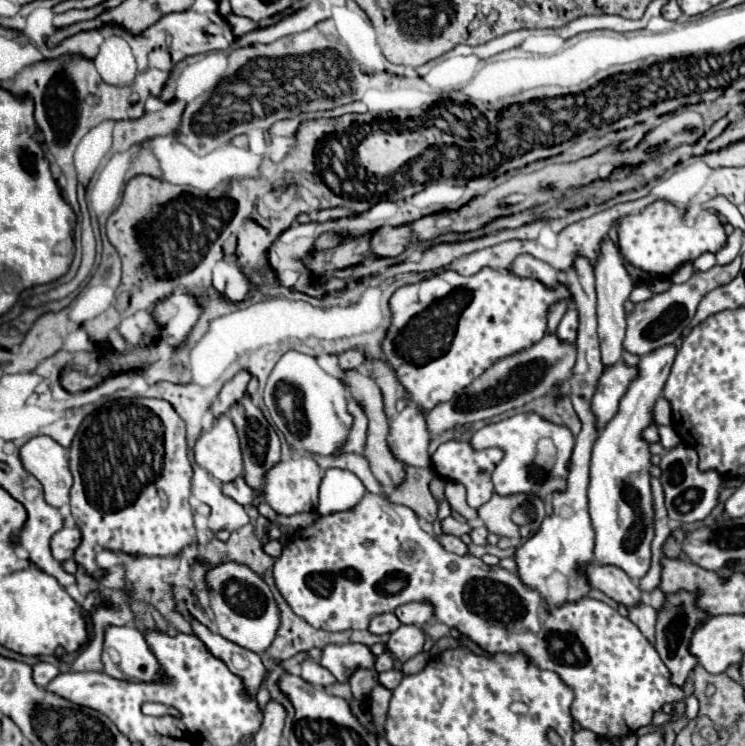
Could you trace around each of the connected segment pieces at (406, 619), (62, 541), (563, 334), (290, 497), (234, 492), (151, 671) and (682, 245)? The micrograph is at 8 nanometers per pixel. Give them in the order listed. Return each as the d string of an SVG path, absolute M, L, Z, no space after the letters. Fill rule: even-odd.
M411 602L411 604L401 604L395 610L395 616L399 618L401 624L415 624L421 626L425 622L431 620L433 616L433 608L429 604L419 604L419 602Z
M61 528L53 538L51 538L51 552L53 552L53 558L63 562L63 560L69 560L75 552L75 548L79 546L81 542L81 532L77 528Z
M569 308L557 326L557 336L565 342L575 342L577 324L579 324L579 312L575 312L575 308Z
M299 456L285 462L279 462L267 472L267 488L265 502L283 516L293 516L299 512L313 512L317 508L317 492L319 492L319 466L311 456Z
M241 476L233 482L227 482L223 486L223 494L241 506L251 506L251 502L253 502L253 490L245 484L245 480Z
M131 626L109 628L103 646L105 674L127 682L159 682L165 680L159 662L151 652L145 636Z
M653 202L647 206L641 214L631 214L623 218L627 222L621 222L619 226L619 248L623 250L623 256L637 268L665 278L671 276L679 264L693 262L703 252L717 252L725 246L725 230L717 218L717 214L703 210L697 218L695 226L683 224L683 212L679 212L669 202Z

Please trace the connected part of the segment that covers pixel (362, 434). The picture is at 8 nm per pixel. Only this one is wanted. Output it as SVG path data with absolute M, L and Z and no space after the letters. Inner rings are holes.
M349 396L349 404L347 406L349 406L349 412L353 414L355 420L353 420L353 428L351 428L349 438L347 438L347 444L341 450L337 450L337 454L339 452L363 454L363 444L367 440L367 416L363 412L363 406L353 396Z

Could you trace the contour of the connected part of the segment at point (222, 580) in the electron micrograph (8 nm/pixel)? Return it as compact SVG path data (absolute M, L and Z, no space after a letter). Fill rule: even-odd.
M225 562L221 566L209 568L207 582L211 588L211 612L221 636L257 654L265 652L265 648L273 642L275 630L279 626L279 610L269 586L247 566L235 562Z

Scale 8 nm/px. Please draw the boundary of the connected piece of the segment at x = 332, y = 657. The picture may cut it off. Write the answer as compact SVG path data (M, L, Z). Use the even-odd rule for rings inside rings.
M327 644L321 650L319 664L323 664L323 668L327 668L339 682L349 680L359 668L373 668L375 662L375 656L363 644Z

